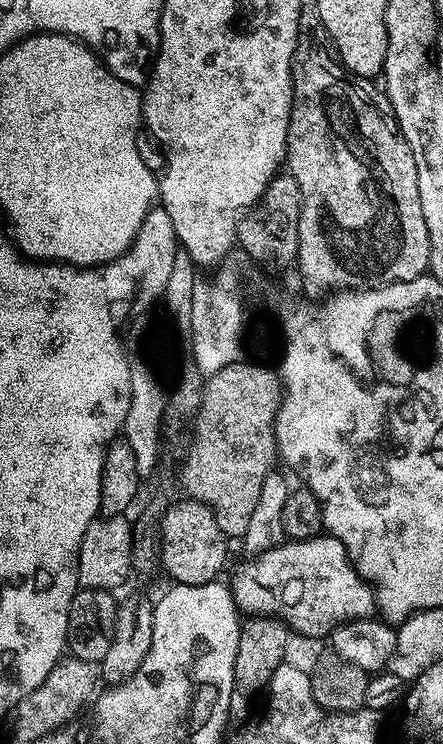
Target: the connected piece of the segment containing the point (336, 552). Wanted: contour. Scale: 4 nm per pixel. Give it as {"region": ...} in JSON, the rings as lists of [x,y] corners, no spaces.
{"region":[[[321,534],[309,540],[283,542],[248,559],[245,564],[237,566],[236,573],[230,579],[230,587],[237,609],[249,617],[268,616],[283,620],[295,635],[297,632],[300,636],[327,637],[341,624],[348,624],[351,620],[367,620],[377,611],[373,589],[354,571],[338,538]]]}

